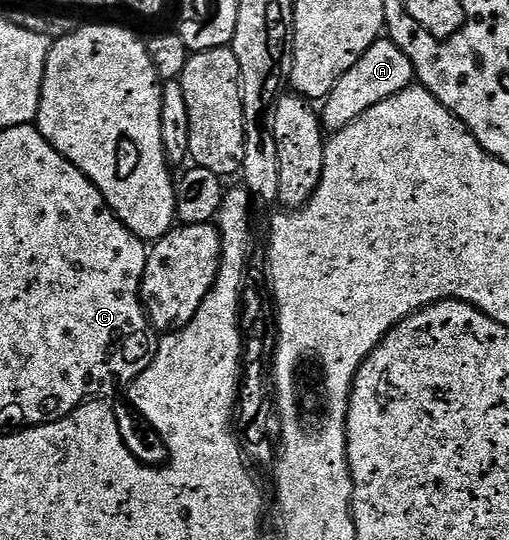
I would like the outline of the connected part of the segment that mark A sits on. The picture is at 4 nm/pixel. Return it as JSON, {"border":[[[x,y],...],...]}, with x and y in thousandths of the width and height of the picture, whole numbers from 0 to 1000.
{"border":[[[762,69],[743,72],[729,91],[721,91],[721,98],[713,98],[713,106],[705,106],[705,113],[697,113],[697,120],[690,120],[690,128],[682,128],[682,135],[674,135],[674,143],[666,143],[658,165],[639,178],[639,200],[633,196],[627,206],[637,241],[646,246],[672,243],[690,231],[690,224],[721,209],[721,202],[745,194],[745,187],[776,180],[813,159],[813,154],[811,122],[800,98],[792,98],[792,91],[784,91],[784,83],[776,83]]]}

